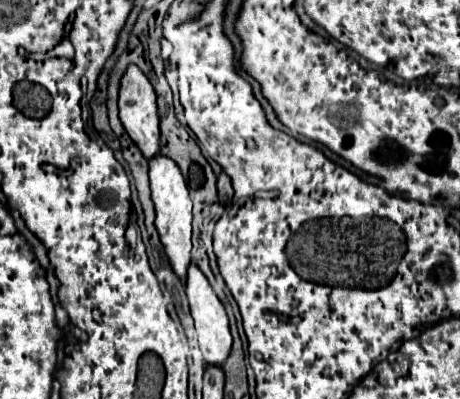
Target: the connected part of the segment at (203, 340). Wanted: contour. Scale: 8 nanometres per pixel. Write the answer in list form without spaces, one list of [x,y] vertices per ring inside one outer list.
[[[192,262],[188,266],[186,296],[188,296],[188,302],[190,302],[190,312],[192,312],[192,318],[194,318],[194,324],[196,324],[200,350],[204,354],[204,360],[208,364],[222,366],[224,360],[228,358],[230,348],[232,348],[232,336],[230,336],[230,330],[228,330],[228,316],[226,316],[226,310],[224,310],[220,298],[214,294],[208,278],[202,274],[202,270],[196,266],[196,262]]]

